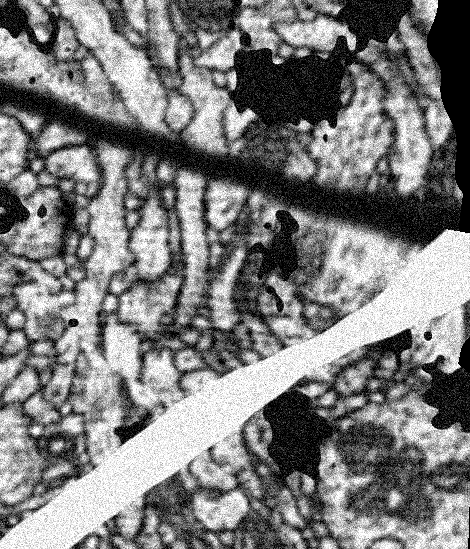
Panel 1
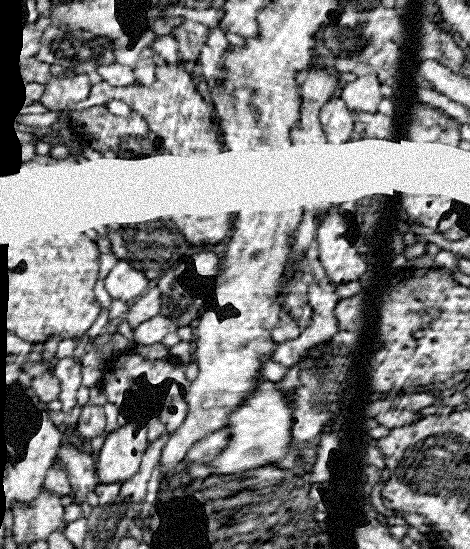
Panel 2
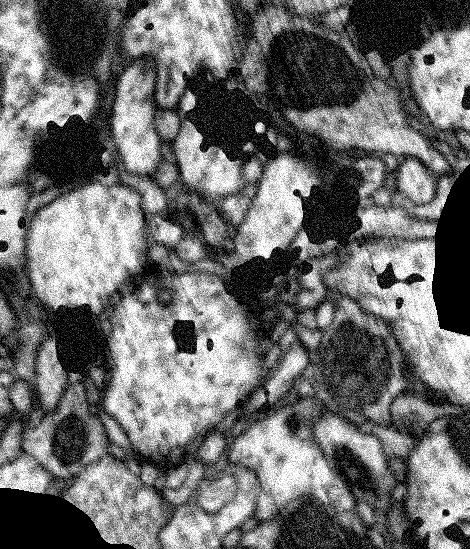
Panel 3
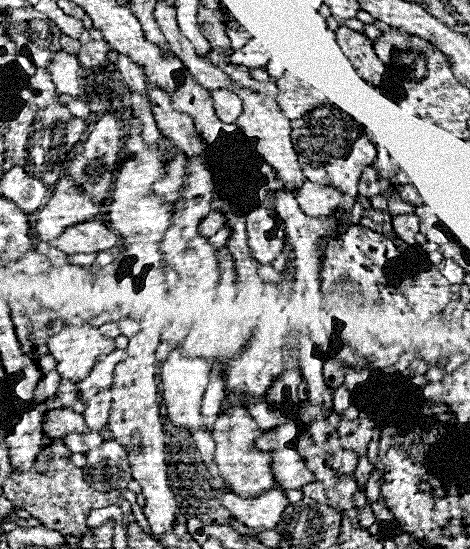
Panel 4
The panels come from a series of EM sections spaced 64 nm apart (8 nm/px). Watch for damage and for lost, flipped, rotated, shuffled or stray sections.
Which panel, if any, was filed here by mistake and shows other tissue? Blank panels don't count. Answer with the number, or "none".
3

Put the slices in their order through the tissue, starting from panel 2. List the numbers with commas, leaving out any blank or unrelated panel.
2, 4, 1

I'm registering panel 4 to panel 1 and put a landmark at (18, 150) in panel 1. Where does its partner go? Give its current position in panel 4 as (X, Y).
(24, 228)

